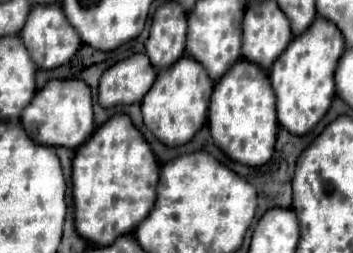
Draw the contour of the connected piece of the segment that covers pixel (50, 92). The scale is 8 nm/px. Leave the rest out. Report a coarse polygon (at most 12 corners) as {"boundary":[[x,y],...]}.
{"boundary":[[52,79],[22,113],[42,145],[76,149],[94,131],[80,79]]}

